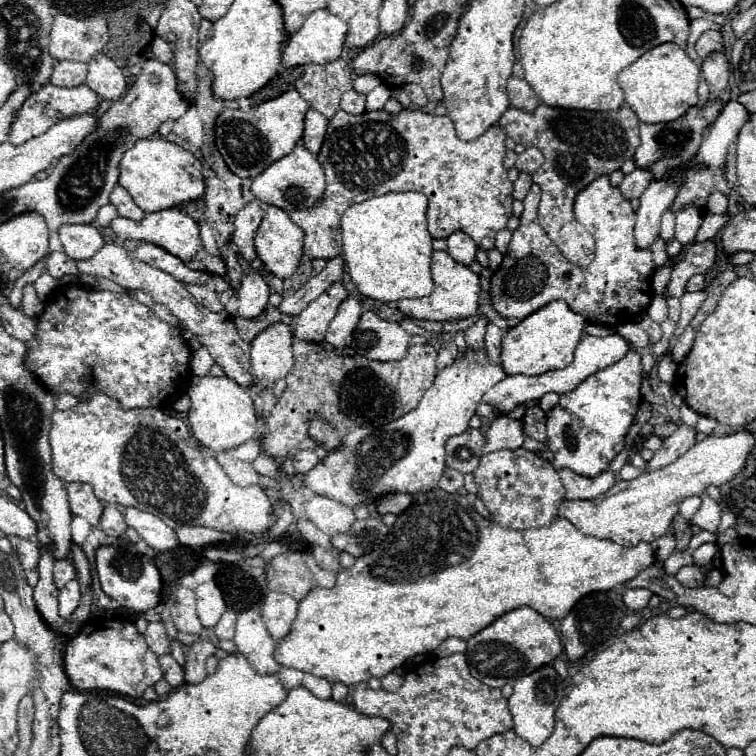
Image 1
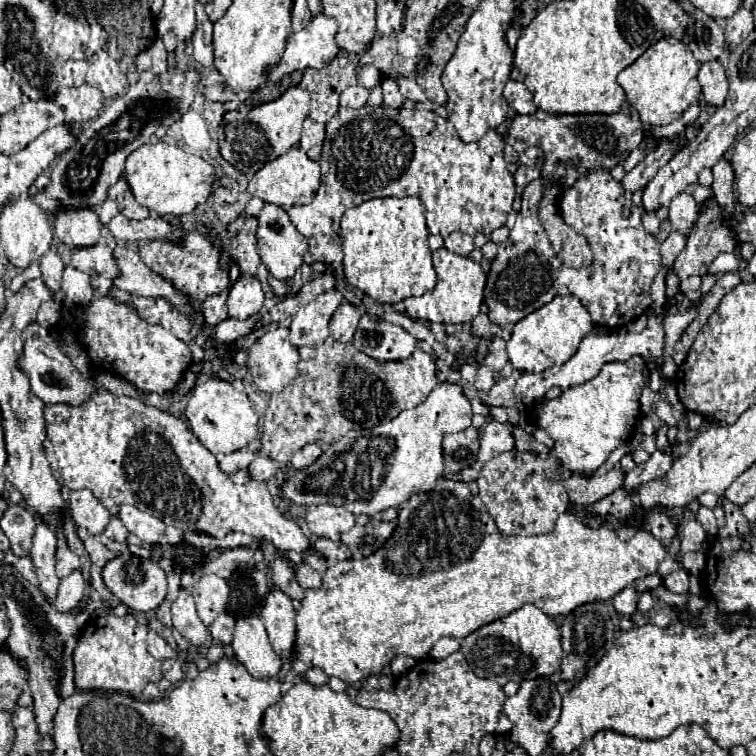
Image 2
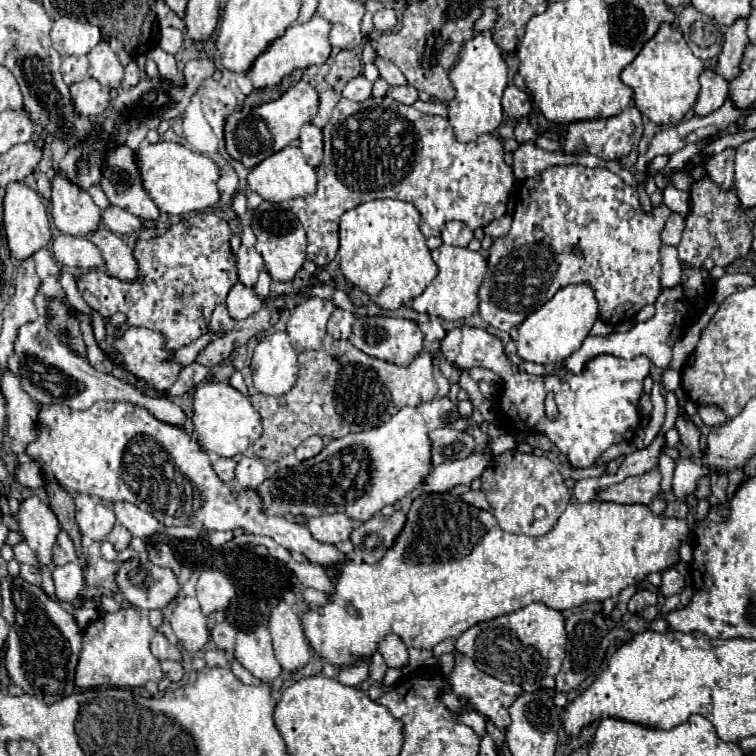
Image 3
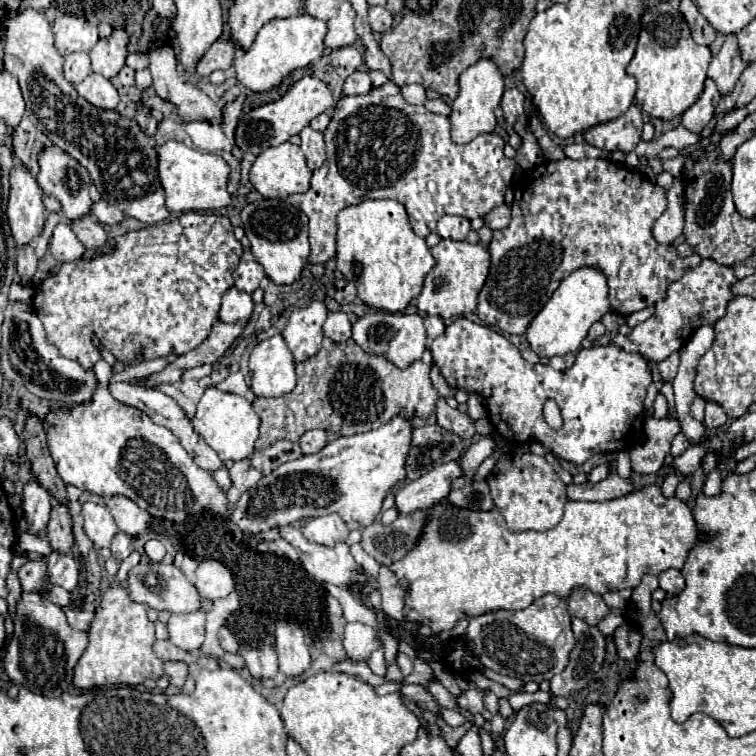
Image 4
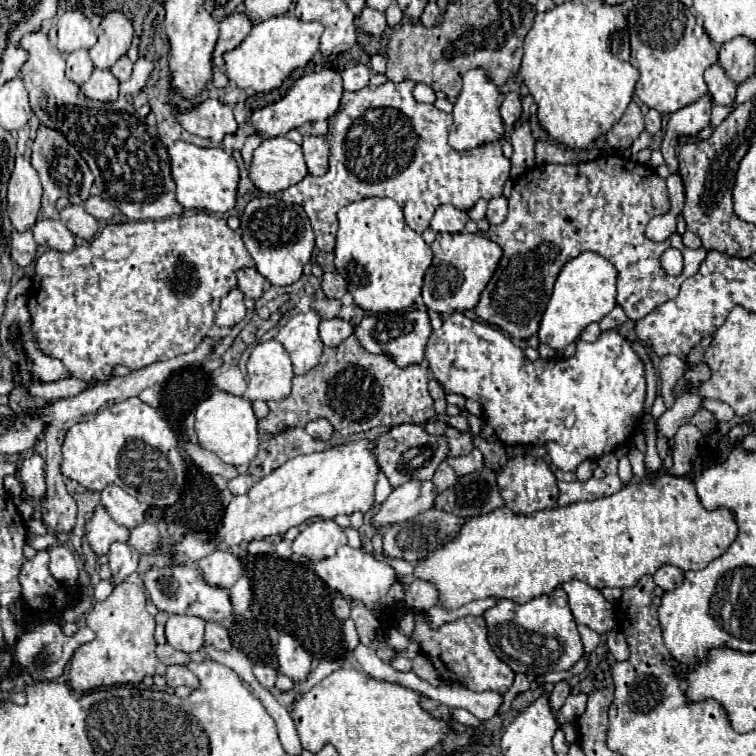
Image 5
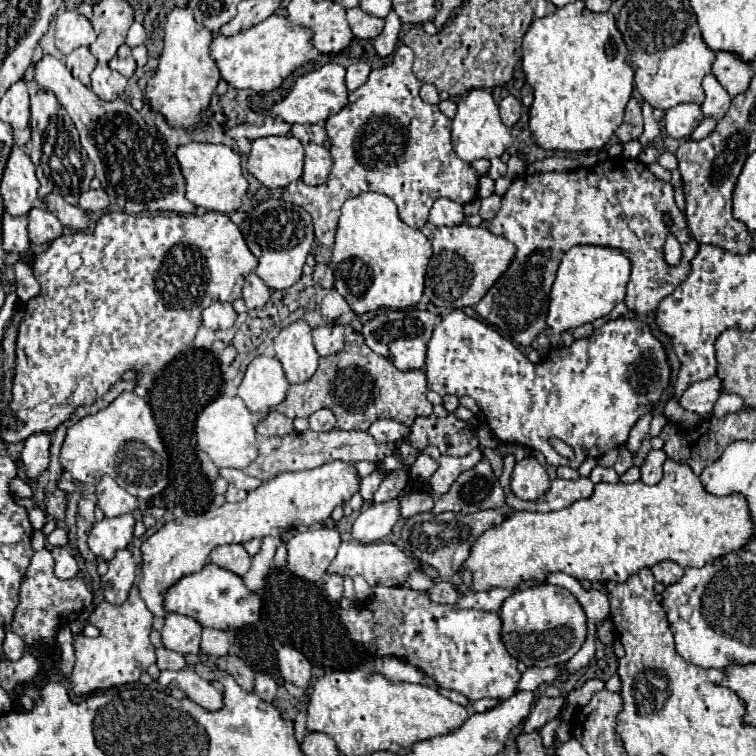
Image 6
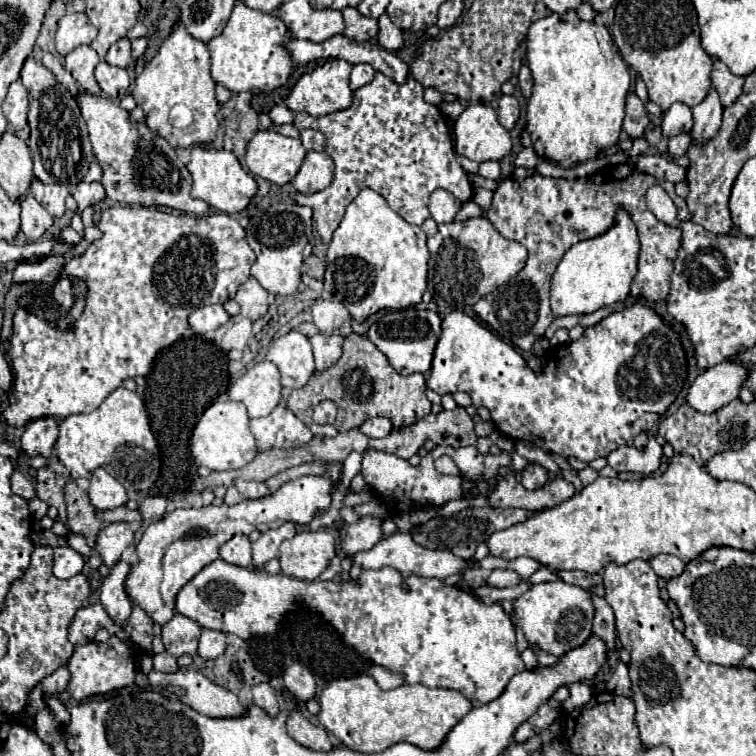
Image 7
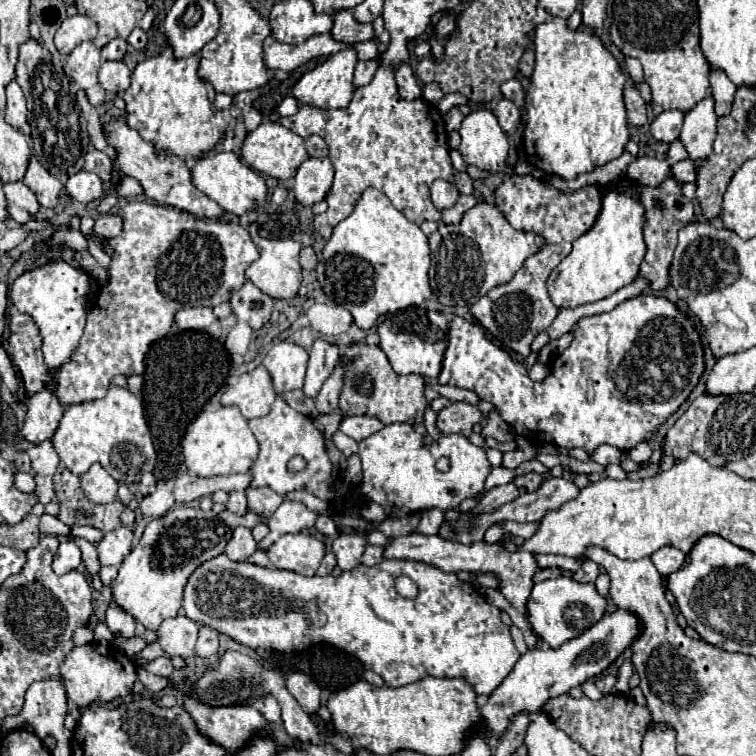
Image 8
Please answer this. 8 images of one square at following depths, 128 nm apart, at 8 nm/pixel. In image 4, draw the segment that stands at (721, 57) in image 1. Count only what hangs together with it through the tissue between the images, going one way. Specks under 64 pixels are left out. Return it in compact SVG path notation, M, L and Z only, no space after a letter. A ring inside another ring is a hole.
M706 78L702 96L682 114L682 126L688 130L704 128L712 120L718 102L720 102L720 92L716 88L716 82L712 78Z

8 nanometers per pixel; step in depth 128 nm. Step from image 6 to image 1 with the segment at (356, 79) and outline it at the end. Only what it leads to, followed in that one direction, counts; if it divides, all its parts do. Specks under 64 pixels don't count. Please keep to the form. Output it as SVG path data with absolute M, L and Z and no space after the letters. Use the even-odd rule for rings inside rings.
M348 90L340 100L340 108L348 114L362 114L364 112L364 96L358 94L356 90Z

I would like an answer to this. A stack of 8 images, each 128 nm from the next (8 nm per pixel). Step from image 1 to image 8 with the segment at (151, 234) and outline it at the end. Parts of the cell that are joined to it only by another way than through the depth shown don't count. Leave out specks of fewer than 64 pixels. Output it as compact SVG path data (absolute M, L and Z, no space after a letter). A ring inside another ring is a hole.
M82 170L82 172L68 178L66 192L74 200L86 204L86 202L92 202L92 200L98 200L98 198L104 196L104 184L96 174Z

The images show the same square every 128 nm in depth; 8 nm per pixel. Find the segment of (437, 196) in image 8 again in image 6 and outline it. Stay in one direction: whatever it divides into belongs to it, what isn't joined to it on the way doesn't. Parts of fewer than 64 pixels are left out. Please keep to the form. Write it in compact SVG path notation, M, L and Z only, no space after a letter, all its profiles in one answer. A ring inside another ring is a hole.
M438 198L434 206L430 208L430 222L434 226L458 226L464 222L464 212L462 204L448 200L448 198Z

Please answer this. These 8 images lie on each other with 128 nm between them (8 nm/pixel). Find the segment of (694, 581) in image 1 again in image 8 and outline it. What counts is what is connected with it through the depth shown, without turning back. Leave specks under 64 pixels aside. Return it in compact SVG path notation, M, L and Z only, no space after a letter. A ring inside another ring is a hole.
M666 546L666 548L660 548L658 552L654 552L650 558L652 558L656 570L658 570L662 576L670 576L672 572L676 572L676 570L682 568L686 554L682 554L682 552L676 550L676 548Z

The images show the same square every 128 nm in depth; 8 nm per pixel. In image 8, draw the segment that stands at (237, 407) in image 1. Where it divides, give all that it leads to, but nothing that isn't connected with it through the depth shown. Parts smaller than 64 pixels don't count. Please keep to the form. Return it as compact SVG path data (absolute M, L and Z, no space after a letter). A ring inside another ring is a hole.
M220 406L218 410L202 412L186 430L182 440L184 464L196 476L216 476L216 474L236 474L248 472L258 456L258 442L248 428L248 420L240 414L236 406Z

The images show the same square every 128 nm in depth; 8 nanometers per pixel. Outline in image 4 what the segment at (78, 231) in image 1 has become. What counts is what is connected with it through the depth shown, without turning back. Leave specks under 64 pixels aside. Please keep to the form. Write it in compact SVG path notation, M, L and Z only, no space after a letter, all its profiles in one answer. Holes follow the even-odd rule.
M58 146L44 148L44 152L38 156L38 162L40 162L38 184L44 188L44 194L54 196L60 202L60 206L62 206L60 216L66 222L80 220L80 218L88 216L90 210L92 210L92 200L90 200L90 194L88 194L92 180L90 180L88 170L84 166L80 166L76 160L72 160L68 154L64 154Z

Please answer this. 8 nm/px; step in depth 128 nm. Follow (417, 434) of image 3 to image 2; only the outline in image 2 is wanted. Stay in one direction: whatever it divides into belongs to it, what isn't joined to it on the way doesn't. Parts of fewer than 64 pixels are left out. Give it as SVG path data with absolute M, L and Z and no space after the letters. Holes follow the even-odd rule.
M442 382L432 392L414 408L402 410L396 418L384 420L370 432L360 432L352 430L346 436L342 436L338 442L334 442L328 450L324 450L312 464L296 470L282 486L280 486L280 496L284 500L290 500L294 504L334 504L348 508L352 514L376 514L382 512L390 506L398 508L408 496L416 492L430 492L436 484L436 480L444 472L444 462L442 462L442 448L440 440L448 432L460 432L470 426L470 400L466 398L464 390L460 384L450 384Z

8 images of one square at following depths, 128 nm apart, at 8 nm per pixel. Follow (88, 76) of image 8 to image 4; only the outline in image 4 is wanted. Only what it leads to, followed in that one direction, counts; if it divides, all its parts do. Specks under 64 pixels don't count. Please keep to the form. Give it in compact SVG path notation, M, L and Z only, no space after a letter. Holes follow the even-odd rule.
M72 52L64 58L64 78L78 84L90 74L90 58L86 52Z

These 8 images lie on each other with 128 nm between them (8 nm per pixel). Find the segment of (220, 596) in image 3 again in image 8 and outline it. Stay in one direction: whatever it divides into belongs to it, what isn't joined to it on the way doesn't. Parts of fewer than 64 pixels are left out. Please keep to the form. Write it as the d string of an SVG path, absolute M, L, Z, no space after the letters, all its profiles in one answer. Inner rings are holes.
M236 528L228 546L226 546L226 556L234 562L246 562L248 556L256 552L256 542L252 538L252 532L248 528Z

